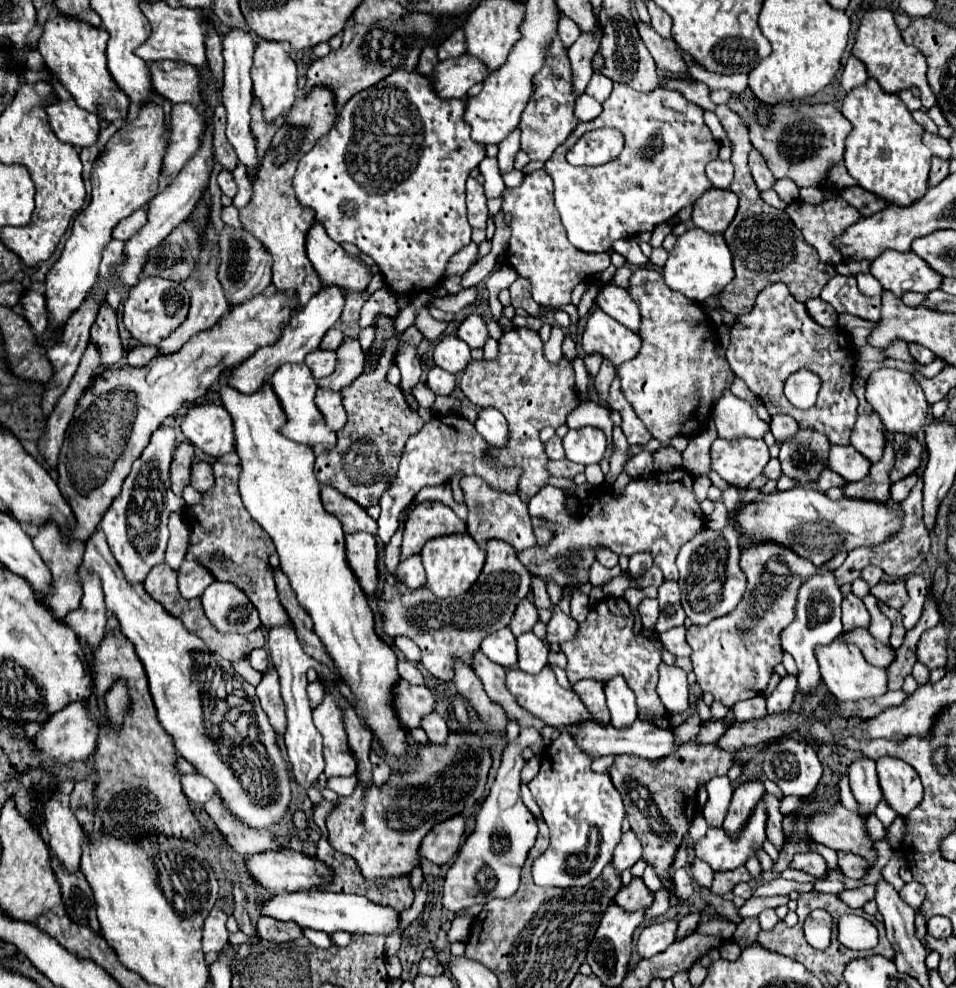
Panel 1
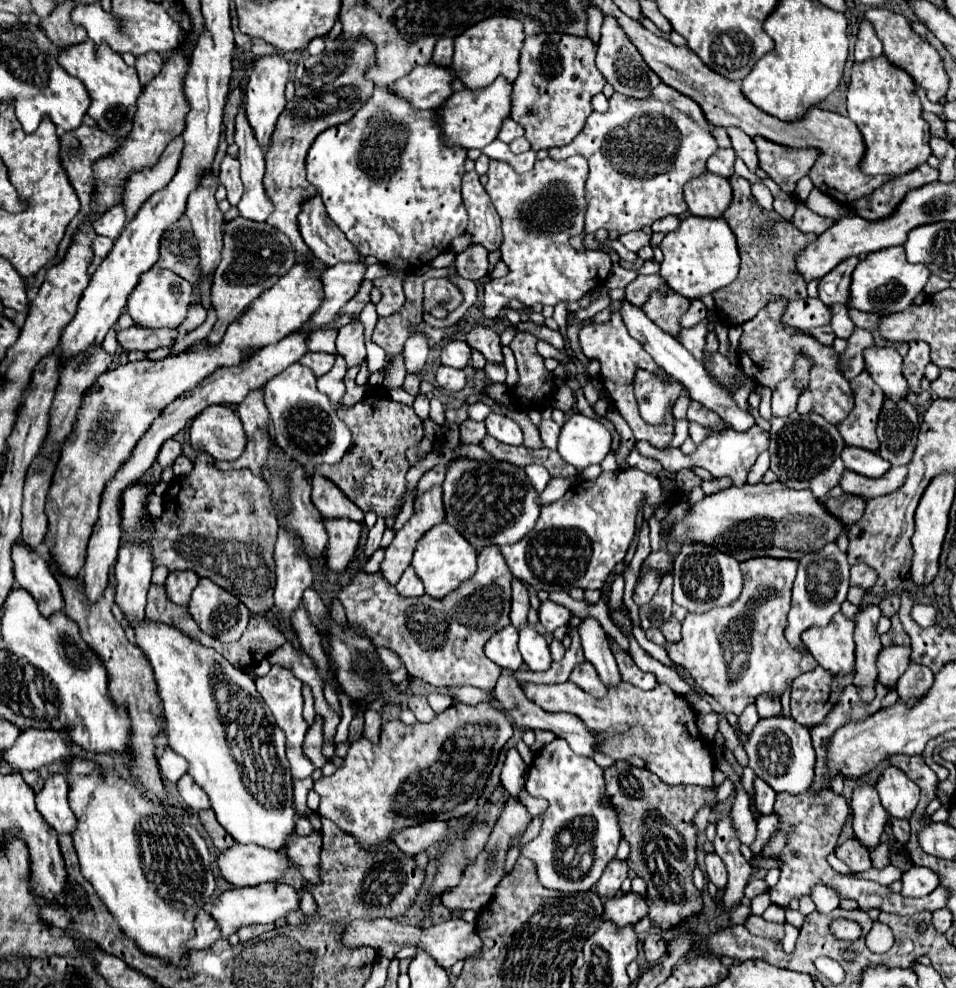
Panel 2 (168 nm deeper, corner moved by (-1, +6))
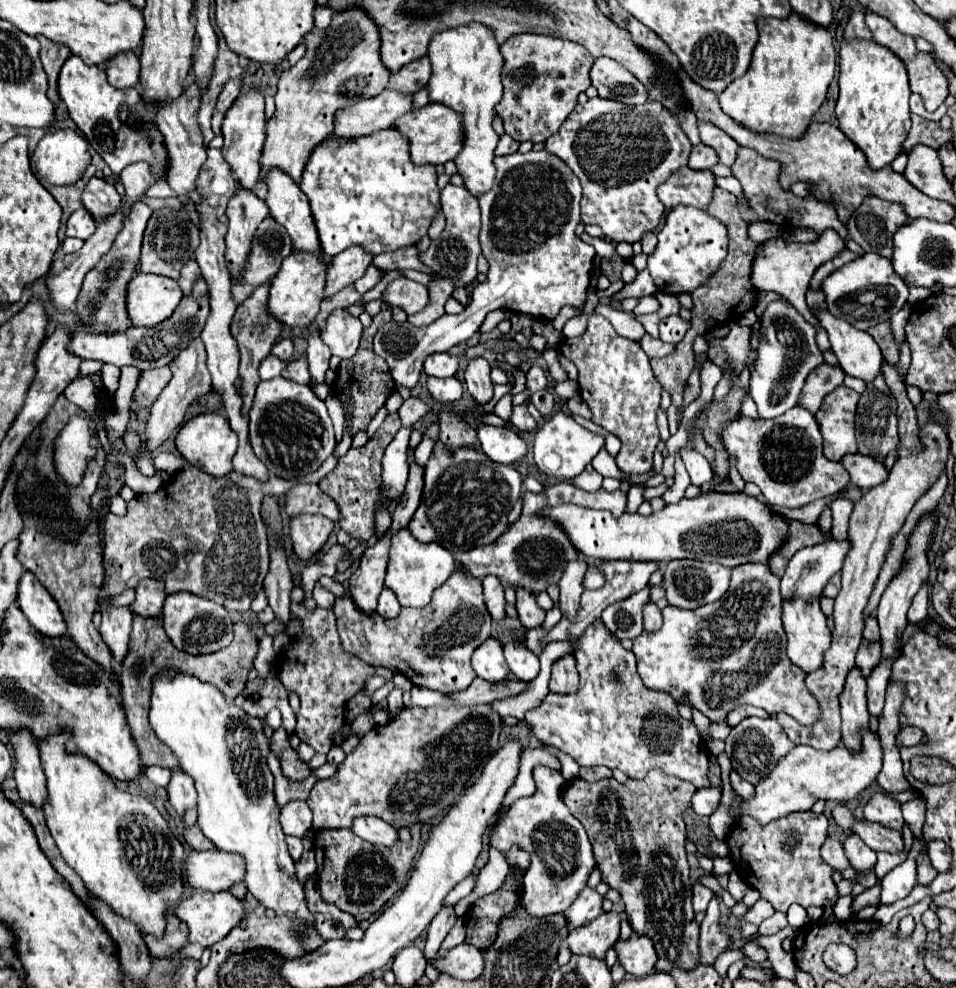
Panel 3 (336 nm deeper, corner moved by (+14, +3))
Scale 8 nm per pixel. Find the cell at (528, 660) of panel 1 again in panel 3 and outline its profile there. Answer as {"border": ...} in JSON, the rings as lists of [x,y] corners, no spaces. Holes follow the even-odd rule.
{"border":[[[509,641],[505,647],[505,661],[511,673],[519,681],[531,681],[539,673],[539,659],[533,651],[529,651],[521,641]]]}

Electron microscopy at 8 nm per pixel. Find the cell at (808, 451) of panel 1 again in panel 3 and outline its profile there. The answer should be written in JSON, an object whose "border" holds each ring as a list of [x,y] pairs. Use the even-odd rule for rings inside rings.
{"border":[[[793,407],[777,419],[755,421],[749,417],[739,417],[737,421],[729,423],[729,427],[723,431],[723,441],[725,441],[727,453],[731,453],[731,457],[735,457],[737,461],[737,471],[741,479],[745,483],[755,483],[769,503],[785,505],[785,507],[803,507],[815,499],[839,493],[841,489],[849,485],[849,473],[845,471],[845,467],[837,461],[825,459],[821,433],[819,433],[813,413],[801,407]]]}

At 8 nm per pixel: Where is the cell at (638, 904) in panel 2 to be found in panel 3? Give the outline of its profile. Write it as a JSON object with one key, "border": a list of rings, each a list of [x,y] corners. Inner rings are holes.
{"border":[[[601,913],[595,921],[581,929],[575,929],[567,937],[569,949],[577,955],[593,955],[595,959],[603,959],[607,949],[613,947],[613,943],[619,939],[619,925],[621,913]]]}

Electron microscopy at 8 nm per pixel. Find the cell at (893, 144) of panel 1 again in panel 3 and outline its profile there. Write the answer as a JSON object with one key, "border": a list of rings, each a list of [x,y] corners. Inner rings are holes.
{"border":[[[865,39],[843,41],[839,57],[841,93],[835,105],[839,129],[867,155],[869,167],[881,169],[901,153],[901,143],[907,137],[907,123],[911,121],[907,69],[887,47]]]}

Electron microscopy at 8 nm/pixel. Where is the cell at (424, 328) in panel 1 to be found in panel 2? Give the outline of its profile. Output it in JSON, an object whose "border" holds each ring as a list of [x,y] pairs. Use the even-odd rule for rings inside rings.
{"border":[[[418,332],[410,336],[410,340],[404,344],[404,358],[406,358],[406,372],[422,372],[424,362],[428,358],[428,336],[424,332]]]}

